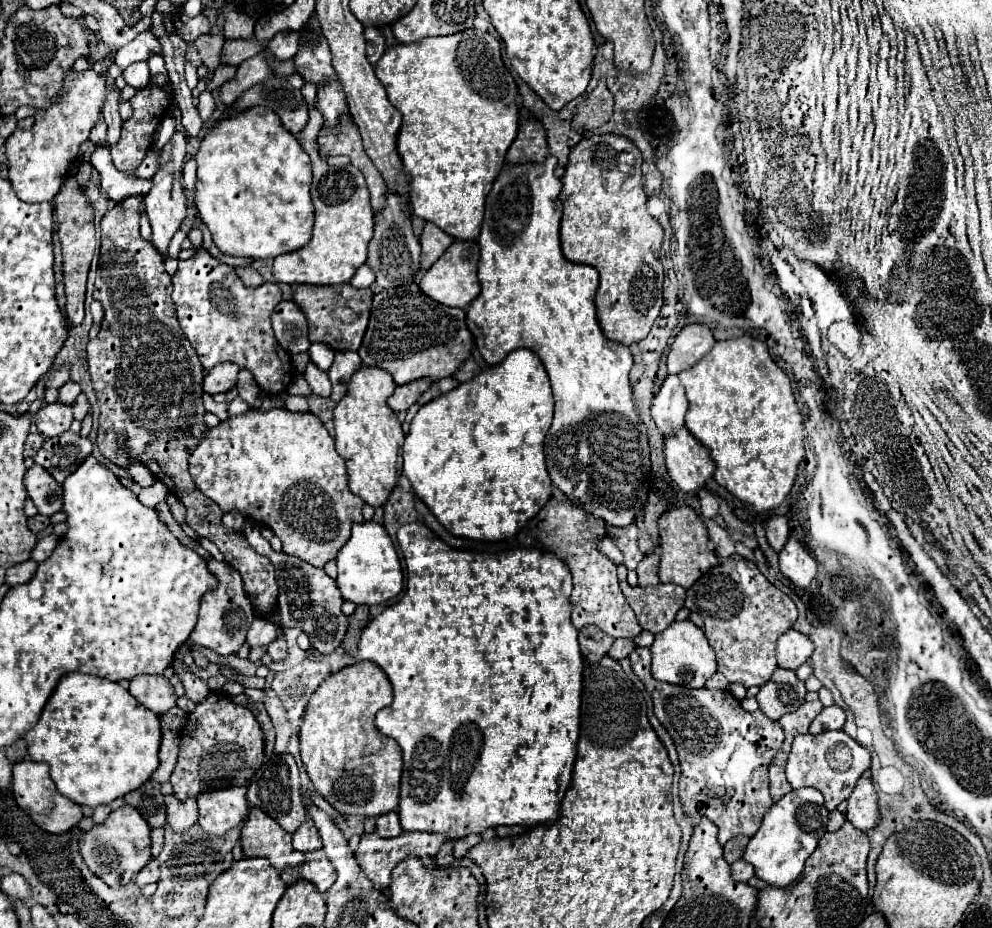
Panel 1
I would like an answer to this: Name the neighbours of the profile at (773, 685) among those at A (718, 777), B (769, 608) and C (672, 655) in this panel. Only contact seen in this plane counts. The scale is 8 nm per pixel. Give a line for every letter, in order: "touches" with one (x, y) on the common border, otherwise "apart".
A: touches (766, 715)
B: touches (769, 678)
C: apart

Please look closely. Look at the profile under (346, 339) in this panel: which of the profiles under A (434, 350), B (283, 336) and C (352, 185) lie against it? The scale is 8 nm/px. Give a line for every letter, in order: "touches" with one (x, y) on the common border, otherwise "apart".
A: touches (367, 324)
B: touches (306, 319)
C: touches (322, 285)

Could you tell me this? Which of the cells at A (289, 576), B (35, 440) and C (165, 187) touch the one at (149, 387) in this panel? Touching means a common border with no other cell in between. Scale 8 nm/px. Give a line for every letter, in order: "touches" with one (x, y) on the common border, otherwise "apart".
A: touches (275, 581)
B: apart
C: touches (161, 257)

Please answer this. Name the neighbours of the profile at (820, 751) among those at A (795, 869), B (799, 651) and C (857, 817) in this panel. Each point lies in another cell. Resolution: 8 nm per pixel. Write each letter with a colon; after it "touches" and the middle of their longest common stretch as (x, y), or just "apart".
A: touches (817, 791)
B: apart
C: touches (854, 789)

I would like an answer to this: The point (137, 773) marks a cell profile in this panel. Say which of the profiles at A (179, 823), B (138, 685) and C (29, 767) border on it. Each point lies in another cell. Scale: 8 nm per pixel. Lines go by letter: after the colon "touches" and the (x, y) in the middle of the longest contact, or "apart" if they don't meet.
A: apart
B: touches (142, 704)
C: touches (53, 782)

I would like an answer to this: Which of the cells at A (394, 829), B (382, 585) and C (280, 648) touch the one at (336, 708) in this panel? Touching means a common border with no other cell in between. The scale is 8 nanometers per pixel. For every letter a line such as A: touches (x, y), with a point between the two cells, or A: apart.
A: touches (386, 813)
B: apart
C: apart

